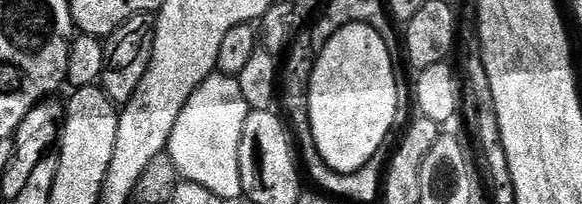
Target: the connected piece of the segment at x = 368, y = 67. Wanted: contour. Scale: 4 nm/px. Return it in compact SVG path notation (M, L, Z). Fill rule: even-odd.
M364 23L345 25L345 29L333 33L333 37L329 37L329 45L325 45L325 49L314 60L305 110L311 122L314 150L331 166L332 171L338 171L340 175L362 171L370 164L367 162L382 149L399 115L399 83L395 80L395 67L396 60L391 58L391 51L381 33Z

